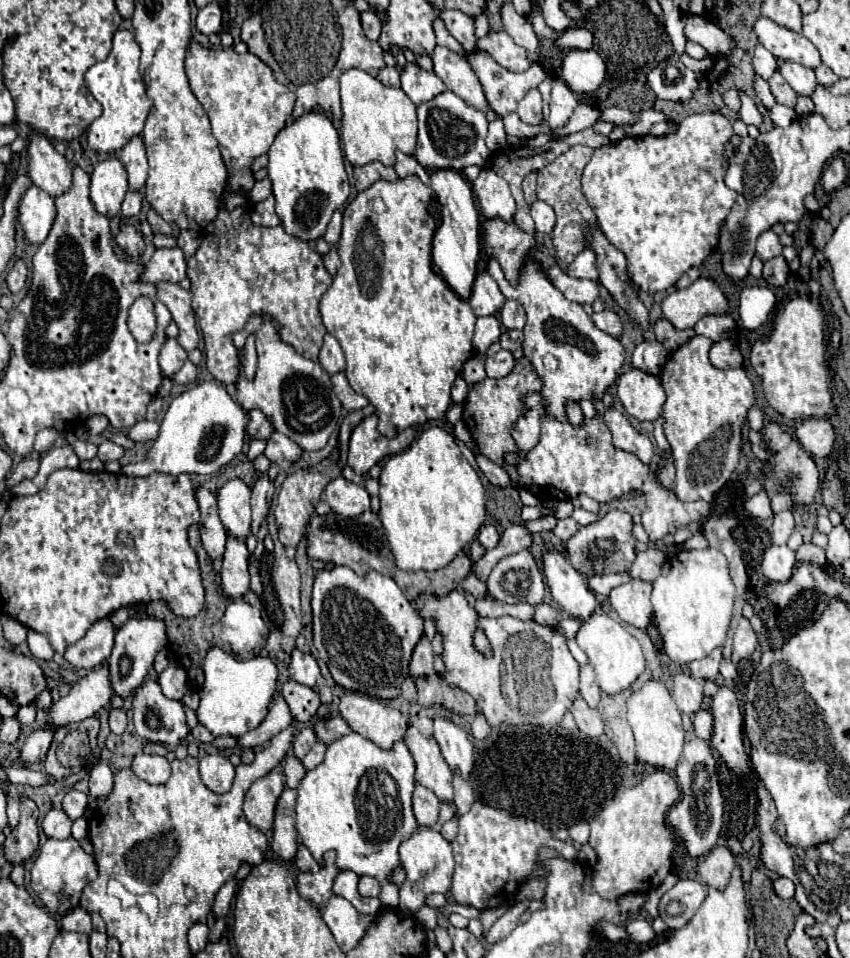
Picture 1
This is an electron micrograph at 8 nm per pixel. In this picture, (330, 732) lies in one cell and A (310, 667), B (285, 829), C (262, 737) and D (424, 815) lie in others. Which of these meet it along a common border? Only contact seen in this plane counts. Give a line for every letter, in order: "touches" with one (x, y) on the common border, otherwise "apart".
A: apart
B: apart
C: apart
D: apart

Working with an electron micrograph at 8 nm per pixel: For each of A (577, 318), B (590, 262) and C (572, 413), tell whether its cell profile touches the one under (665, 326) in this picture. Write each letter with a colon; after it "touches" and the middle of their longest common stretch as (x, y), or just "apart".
A: apart
B: apart
C: apart

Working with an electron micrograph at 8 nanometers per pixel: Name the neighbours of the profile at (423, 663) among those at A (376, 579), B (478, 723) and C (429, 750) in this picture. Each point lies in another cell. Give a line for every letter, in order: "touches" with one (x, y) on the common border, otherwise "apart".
A: touches (412, 652)
B: apart
C: apart

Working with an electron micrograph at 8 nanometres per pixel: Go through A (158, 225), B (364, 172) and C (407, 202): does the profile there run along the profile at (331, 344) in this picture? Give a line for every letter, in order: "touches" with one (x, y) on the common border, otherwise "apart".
A: apart
B: apart
C: touches (341, 348)

